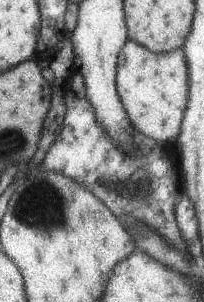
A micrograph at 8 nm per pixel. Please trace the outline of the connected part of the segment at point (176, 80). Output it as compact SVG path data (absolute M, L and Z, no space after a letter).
M127 39L119 49L116 63L115 88L133 130L155 142L177 136L188 97L187 66L181 47L154 53Z

